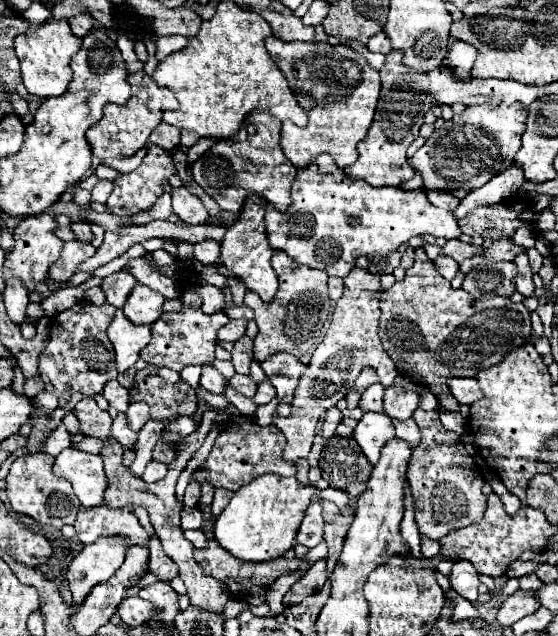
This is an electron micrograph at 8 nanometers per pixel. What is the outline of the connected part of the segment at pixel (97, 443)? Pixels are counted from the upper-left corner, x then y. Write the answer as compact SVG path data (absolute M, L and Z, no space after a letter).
M87 438L87 440L81 440L79 444L73 444L73 446L77 446L77 448L83 448L85 452L95 452L95 454L99 454L101 452L101 448L103 448L103 440L99 440L99 438Z

